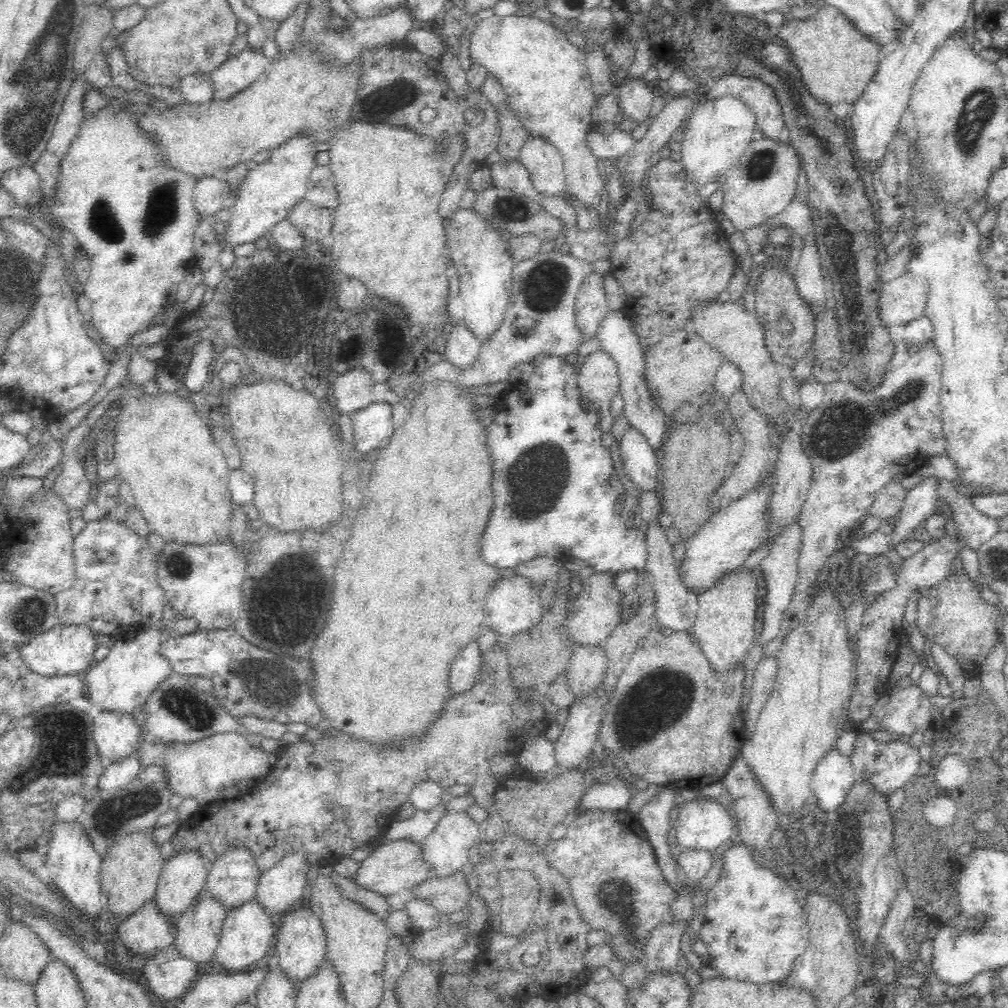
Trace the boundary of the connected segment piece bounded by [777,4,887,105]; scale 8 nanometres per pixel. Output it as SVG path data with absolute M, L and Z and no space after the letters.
M831 4L807 19L788 20L777 32L787 43L814 98L829 105L839 102L854 105L874 78L879 61L887 51L873 34L860 30L853 19Z

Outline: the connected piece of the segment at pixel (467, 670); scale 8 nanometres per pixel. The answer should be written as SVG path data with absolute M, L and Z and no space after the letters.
M470 642L466 644L456 658L450 662L450 672L448 672L448 688L452 692L462 692L466 688L470 688L474 674L478 670L478 662L480 662L480 654L478 654L478 644Z

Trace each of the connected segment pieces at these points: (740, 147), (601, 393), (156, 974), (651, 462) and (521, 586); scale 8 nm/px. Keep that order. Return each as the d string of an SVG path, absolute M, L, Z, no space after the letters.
M731 94L712 98L703 96L683 125L681 163L690 182L696 186L721 180L723 173L740 160L758 129L757 114L748 102Z
M601 347L582 356L577 362L579 371L578 384L597 406L601 406L601 427L610 434L613 417L610 413L610 402L619 392L620 379L617 364Z
M175 940L150 953L150 960L144 968L144 976L149 982L148 989L160 1001L172 1004L174 1000L175 1004L196 975L202 972L202 967L190 956L182 955Z
M627 428L619 444L619 453L626 477L642 491L654 491L660 480L660 451L656 450L641 433Z
M515 573L514 576L500 578L486 598L486 616L488 624L492 624L499 634L511 637L516 632L522 632L534 626L544 610L540 595L544 587L534 584L531 578Z

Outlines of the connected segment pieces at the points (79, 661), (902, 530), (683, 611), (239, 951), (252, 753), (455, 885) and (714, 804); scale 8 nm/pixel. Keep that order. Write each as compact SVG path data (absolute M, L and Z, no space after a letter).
M60 623L22 645L22 658L32 671L42 675L84 674L96 661L94 653L101 644L100 635L88 625Z
M934 477L922 479L907 492L901 510L892 520L892 534L888 535L888 547L904 544L916 529L919 530L926 518L939 509Z
M658 517L646 523L644 535L647 540L649 557L645 570L651 574L653 587L655 588L657 624L673 627L674 630L689 630L696 620L698 612L697 591L686 586L681 575L681 570L672 556L672 547L666 537L666 530L662 528L662 522Z
M256 896L246 898L238 906L230 906L226 910L215 950L214 968L240 970L246 964L256 964L266 955L268 948L273 946L274 940L274 922L272 922L267 908Z
M237 732L208 737L191 745L170 745L162 742L145 742L139 747L139 757L144 764L154 762L158 756L165 756L165 767L171 787L183 798L193 797L200 806L218 801L224 788L235 786L242 780L268 776L278 760L278 752L264 752L255 738L242 736Z
M456 870L448 876L435 876L415 885L408 891L413 896L427 900L435 906L444 917L453 911L459 911L469 906L469 900L473 892L469 887L469 880L466 874Z
M710 797L695 798L691 802L681 802L681 810L675 823L677 841L686 849L698 848L707 851L735 840L736 822L720 802Z

